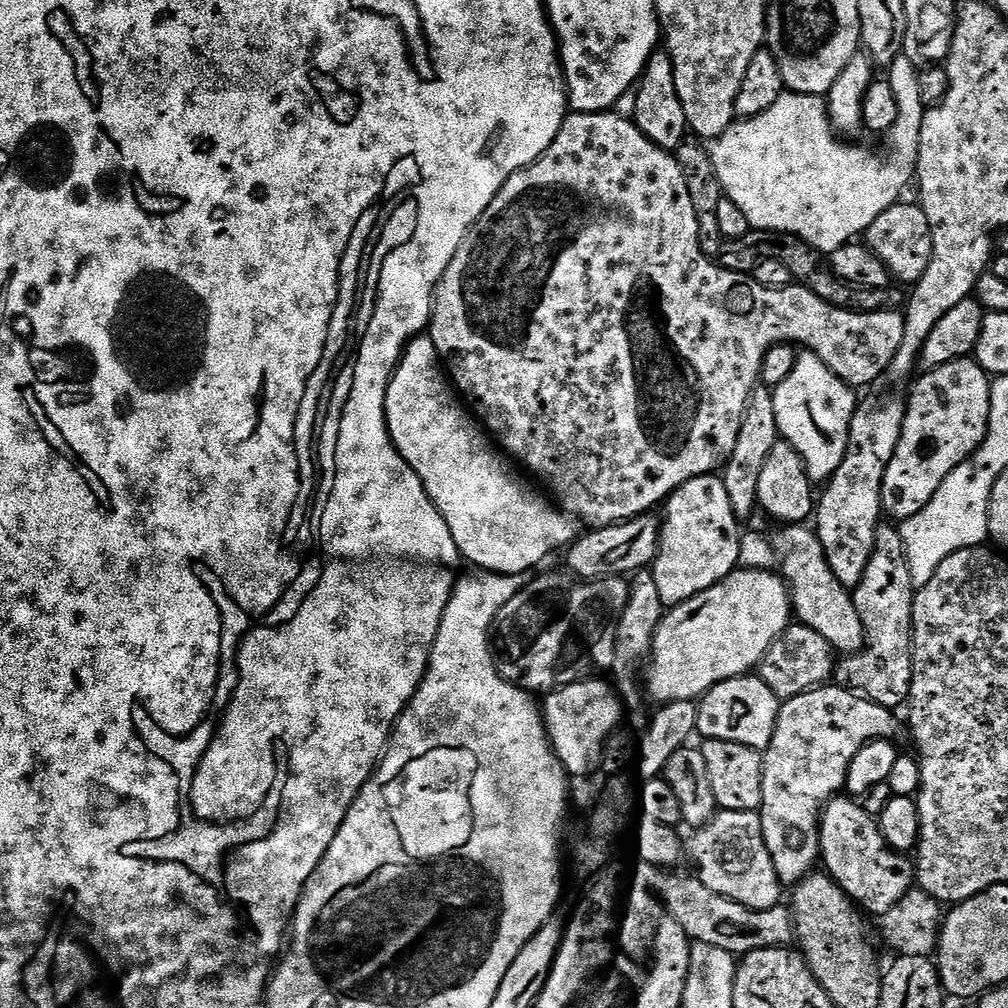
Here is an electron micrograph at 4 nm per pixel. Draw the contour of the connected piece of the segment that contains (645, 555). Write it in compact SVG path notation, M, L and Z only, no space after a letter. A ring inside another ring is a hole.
M652 514L635 516L632 520L623 520L621 524L585 531L585 536L583 533L567 549L567 571L582 580L602 580L605 576L627 577L647 569L660 549L661 521L654 517Z

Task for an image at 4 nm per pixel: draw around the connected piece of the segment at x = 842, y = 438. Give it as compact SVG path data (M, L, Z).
M804 350L797 355L790 378L773 391L772 401L781 437L798 450L808 477L814 482L831 480L846 454L850 422L858 403L857 393L844 380L838 379L812 351Z

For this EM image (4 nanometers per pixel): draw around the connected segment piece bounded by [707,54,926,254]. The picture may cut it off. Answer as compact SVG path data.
M903 54L898 58L894 58L892 67L887 69L886 79L894 86L894 94L898 98L898 122L894 122L894 126L886 133L888 153L885 156L879 156L878 153L871 152L868 148L859 148L856 142L845 142L841 139L834 131L832 121L828 119L828 105L825 97L807 96L806 94L798 94L787 90L781 94L778 102L774 102L774 106L770 106L770 110L766 110L757 116L741 119L739 122L733 122L721 136L717 136L715 140L711 141L707 145L707 149L709 157L713 160L714 172L716 172L718 182L721 184L723 195L730 202L734 202L742 210L742 214L746 214L749 229L757 232L789 232L798 238L802 238L811 248L817 248L819 252L831 254L844 244L851 244L857 238L863 237L867 233L868 227L874 222L874 218L878 218L878 214L890 210L890 206L901 203L903 196L900 195L907 190L908 183L913 183L916 174L918 142L922 138L922 118L926 111L918 87L918 74L920 71L921 69L916 68L914 62L910 62L910 58L906 58Z

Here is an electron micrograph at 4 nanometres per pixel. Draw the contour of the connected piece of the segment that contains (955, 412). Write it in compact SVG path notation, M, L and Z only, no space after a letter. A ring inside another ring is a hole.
M975 359L955 360L923 374L920 381L917 379L911 385L902 438L898 438L898 450L894 450L882 482L884 512L896 516L897 521L918 514L934 498L944 479L972 454L988 433L992 385L988 373L981 370Z

